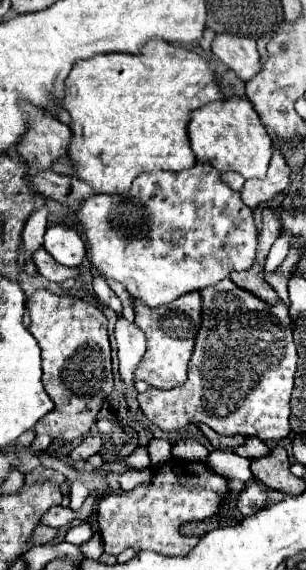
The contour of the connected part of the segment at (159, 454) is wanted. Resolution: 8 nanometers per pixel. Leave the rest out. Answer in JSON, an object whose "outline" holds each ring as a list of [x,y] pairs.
{"outline":[[[163,439],[163,441],[151,441],[149,443],[149,459],[151,459],[151,467],[157,469],[157,465],[165,465],[165,461],[171,461],[171,447],[173,443]]]}

